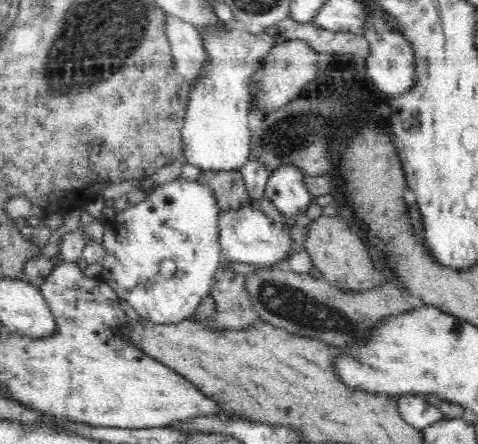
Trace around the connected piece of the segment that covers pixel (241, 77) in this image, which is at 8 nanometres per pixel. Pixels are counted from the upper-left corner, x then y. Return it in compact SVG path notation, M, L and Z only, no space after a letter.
M226 23L226 30L203 30L200 32L202 44L206 51L206 64L199 76L198 82L191 87L184 115L182 129L182 153L186 163L199 168L201 171L234 171L244 167L251 155L251 138L249 127L250 111L250 81L259 69L259 63L277 45L274 37L268 33L252 34L234 23Z

